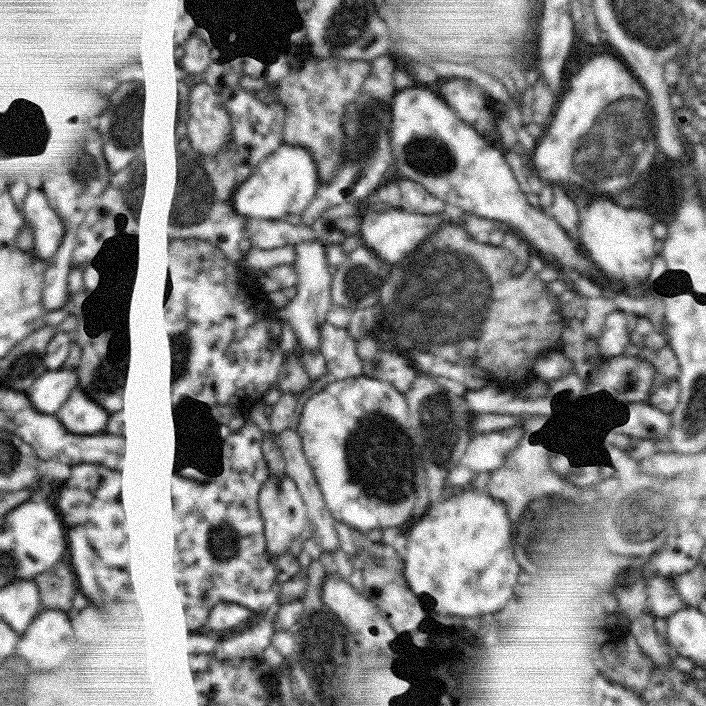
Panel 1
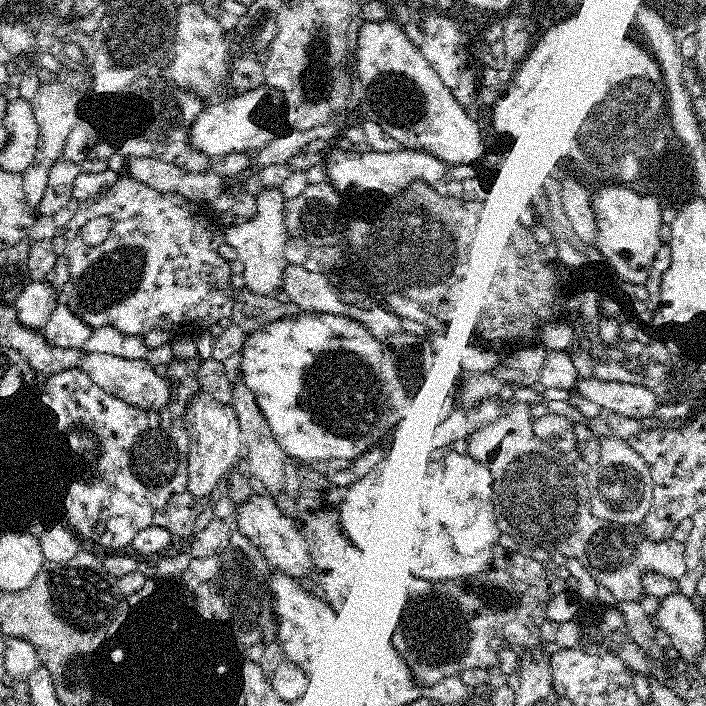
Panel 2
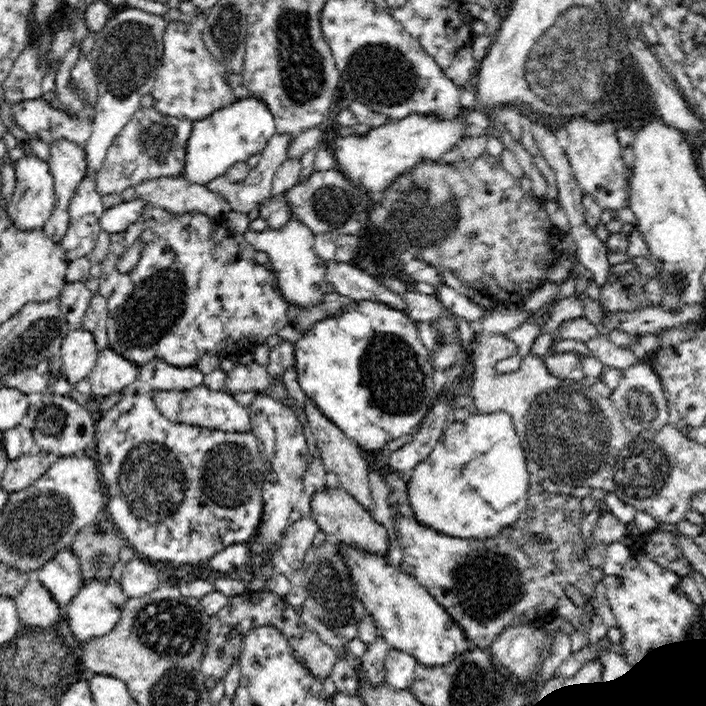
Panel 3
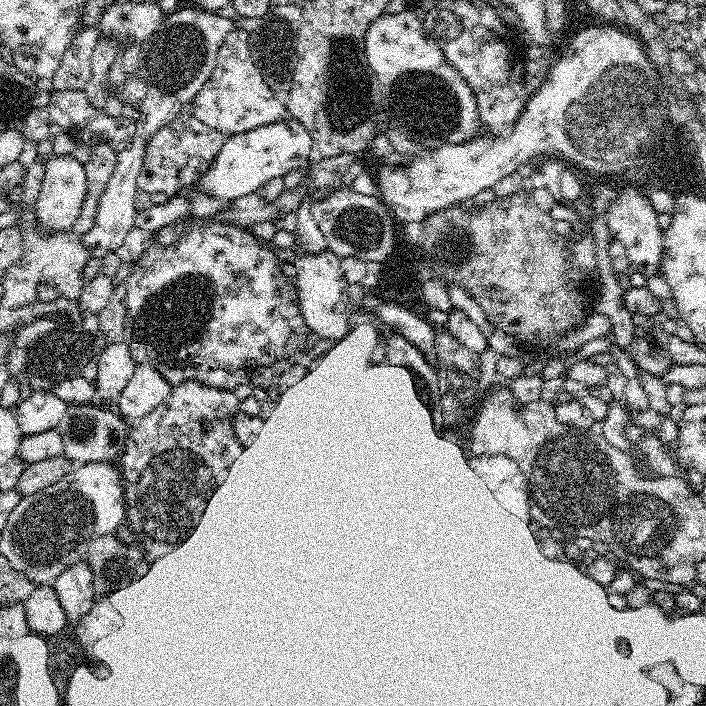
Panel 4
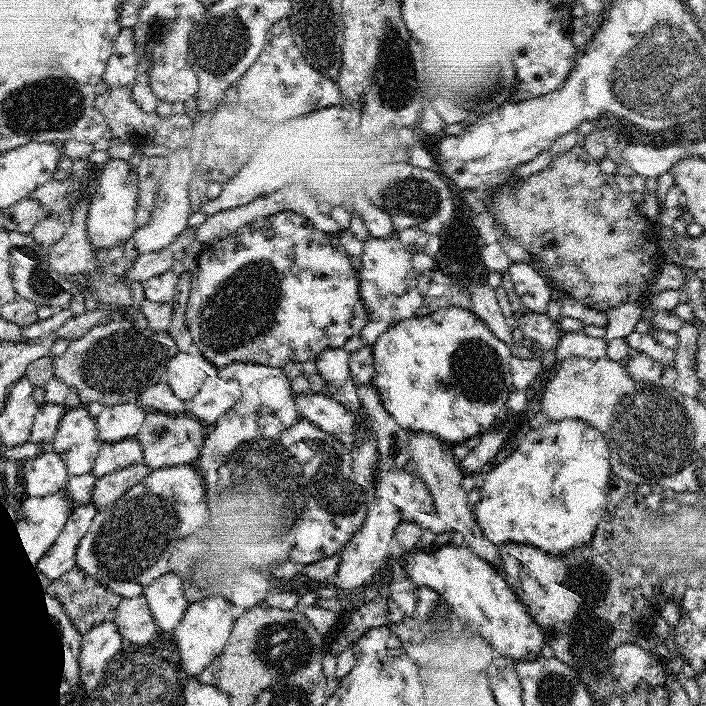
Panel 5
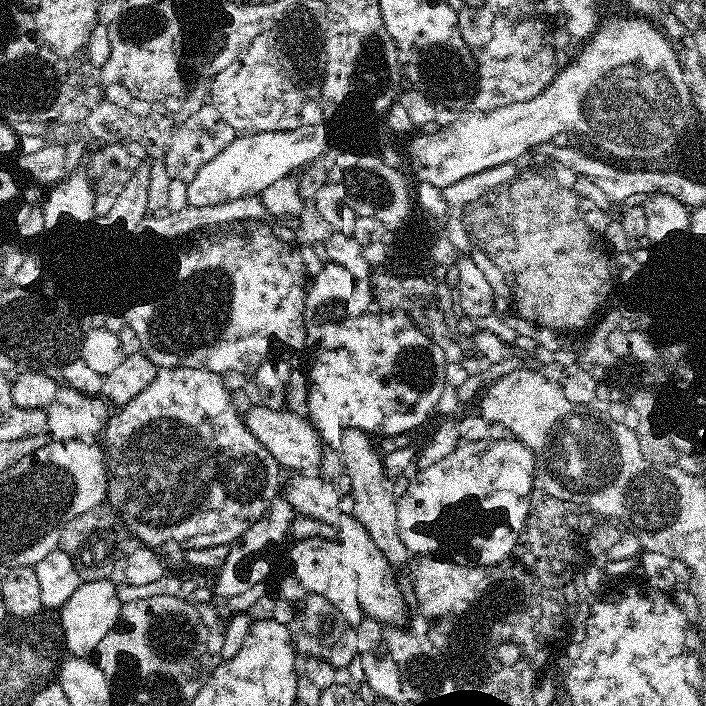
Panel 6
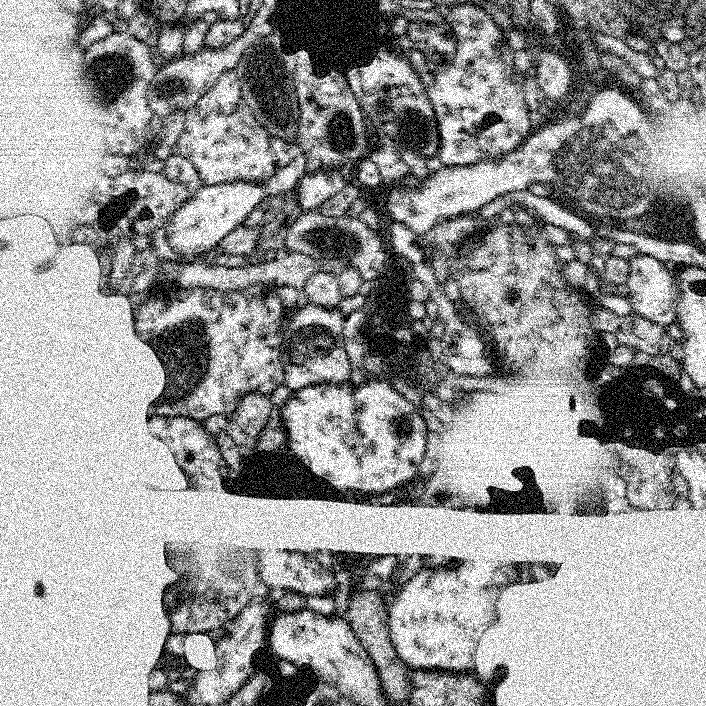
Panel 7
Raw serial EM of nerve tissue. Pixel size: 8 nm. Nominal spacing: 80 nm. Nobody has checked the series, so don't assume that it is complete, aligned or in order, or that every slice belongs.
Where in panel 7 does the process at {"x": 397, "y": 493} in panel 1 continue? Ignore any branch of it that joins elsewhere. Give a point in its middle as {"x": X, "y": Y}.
{"x": 369, "y": 441}

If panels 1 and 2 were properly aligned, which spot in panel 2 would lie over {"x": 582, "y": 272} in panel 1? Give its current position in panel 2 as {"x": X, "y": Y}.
{"x": 584, "y": 243}

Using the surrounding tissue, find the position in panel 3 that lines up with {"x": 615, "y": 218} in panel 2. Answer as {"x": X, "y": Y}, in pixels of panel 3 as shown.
{"x": 578, "y": 141}

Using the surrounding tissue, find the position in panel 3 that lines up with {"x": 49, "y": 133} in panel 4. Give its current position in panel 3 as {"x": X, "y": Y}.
{"x": 8, "y": 144}

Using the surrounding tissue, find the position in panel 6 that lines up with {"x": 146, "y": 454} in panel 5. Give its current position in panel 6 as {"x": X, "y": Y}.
{"x": 57, "y": 422}

